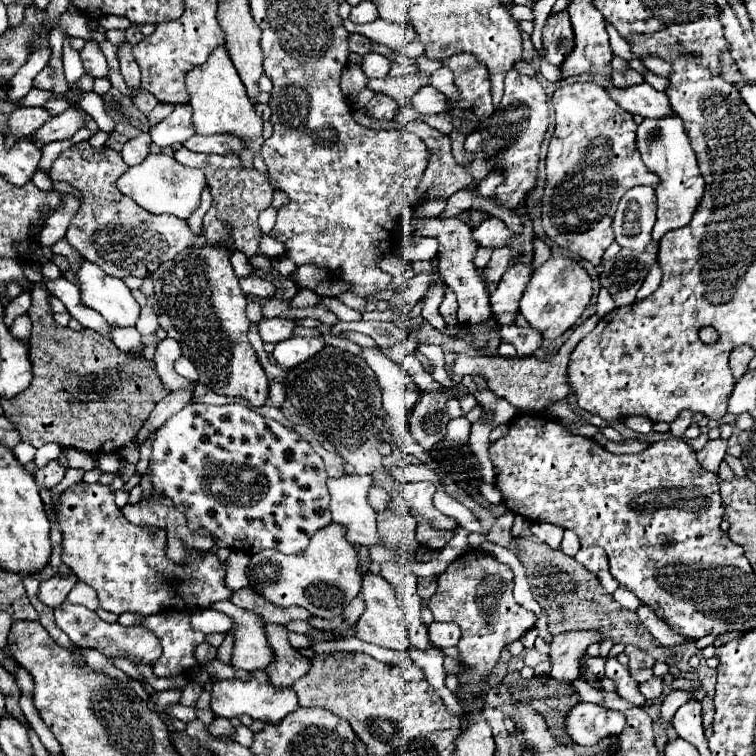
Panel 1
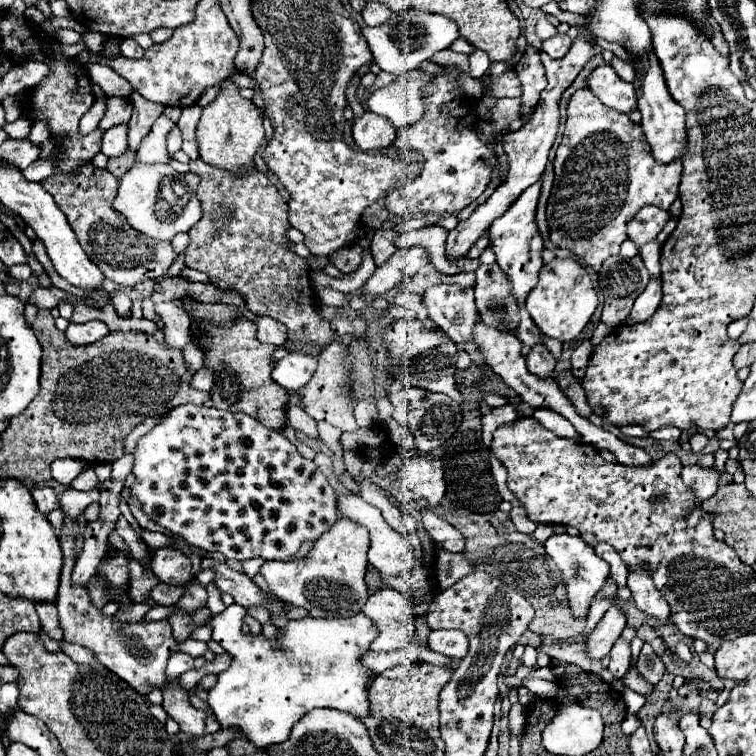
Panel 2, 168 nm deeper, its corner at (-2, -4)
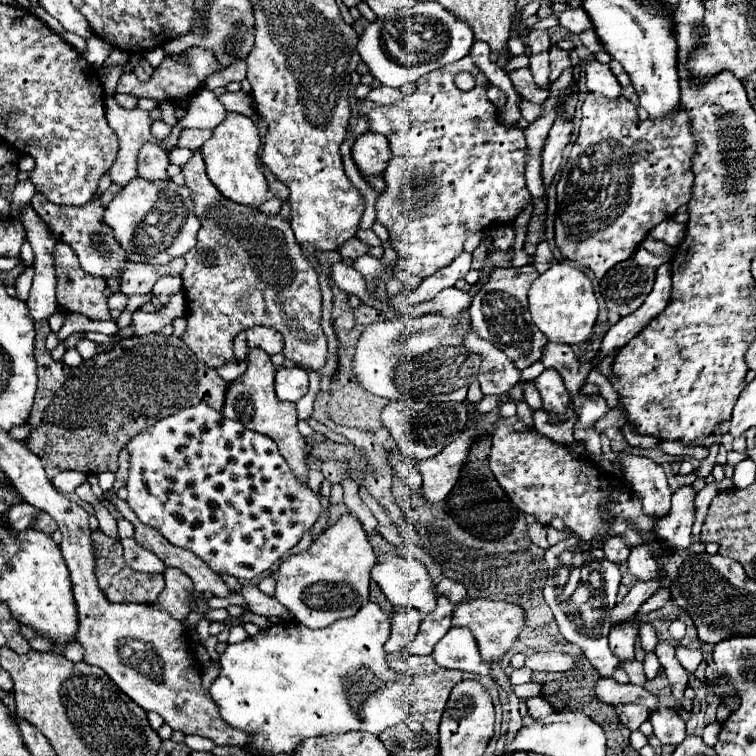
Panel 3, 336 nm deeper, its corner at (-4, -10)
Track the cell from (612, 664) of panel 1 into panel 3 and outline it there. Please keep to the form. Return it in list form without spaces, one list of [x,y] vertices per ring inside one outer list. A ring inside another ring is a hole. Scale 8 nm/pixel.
[[[633,620],[611,628],[611,632],[609,632],[611,652],[615,652],[615,656],[619,656],[621,664],[623,664],[623,660],[633,660],[635,636],[637,636],[637,624]]]

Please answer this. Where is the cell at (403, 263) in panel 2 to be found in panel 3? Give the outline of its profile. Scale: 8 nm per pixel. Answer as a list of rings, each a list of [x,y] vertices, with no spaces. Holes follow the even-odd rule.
[[[469,56],[437,68],[417,80],[413,94],[405,96],[395,106],[377,108],[373,102],[359,100],[357,108],[369,118],[371,130],[387,136],[391,148],[391,160],[385,168],[387,188],[379,196],[375,210],[377,222],[385,228],[439,228],[439,240],[433,236],[397,236],[391,238],[391,246],[397,252],[395,270],[405,270],[419,278],[435,274],[439,268],[447,266],[457,254],[463,252],[463,242],[475,230],[483,230],[493,224],[501,224],[515,218],[529,198],[525,186],[525,136],[519,126],[505,126],[497,118],[497,108],[489,102],[485,94],[487,78],[471,62]],[[459,72],[471,72],[477,80],[473,90],[459,90],[455,86],[455,76]]]

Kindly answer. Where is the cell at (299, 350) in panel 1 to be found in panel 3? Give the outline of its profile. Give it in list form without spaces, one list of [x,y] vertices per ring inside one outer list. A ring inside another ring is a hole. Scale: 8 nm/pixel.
[[[279,368],[275,374],[275,392],[279,400],[289,400],[289,402],[297,402],[301,396],[307,394],[309,388],[309,374],[299,368]]]

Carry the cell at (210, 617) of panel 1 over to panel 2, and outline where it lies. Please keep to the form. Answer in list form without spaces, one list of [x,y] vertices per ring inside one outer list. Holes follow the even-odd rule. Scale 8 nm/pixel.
[[[237,604],[225,608],[223,614],[213,616],[209,622],[213,626],[213,640],[223,646],[223,650],[233,658],[233,664],[217,676],[215,686],[209,690],[207,704],[215,712],[217,720],[225,728],[239,728],[243,736],[259,750],[271,744],[281,744],[289,738],[293,724],[301,716],[315,708],[335,708],[349,712],[357,718],[369,716],[369,698],[367,690],[373,680],[373,672],[363,666],[361,658],[369,650],[371,642],[379,636],[379,628],[369,622],[369,618],[359,612],[351,618],[301,618],[289,620],[285,628],[279,628],[275,638],[265,638],[263,634],[243,634],[239,628],[239,616],[245,616],[245,610]]]

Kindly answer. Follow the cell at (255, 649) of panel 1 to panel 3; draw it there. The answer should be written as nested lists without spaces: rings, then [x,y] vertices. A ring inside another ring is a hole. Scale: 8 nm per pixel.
[[[437,594],[437,606],[433,612],[429,612],[423,618],[413,644],[409,644],[407,648],[407,654],[417,654],[417,656],[431,654],[431,648],[435,646],[435,642],[451,628],[451,610],[453,610],[453,604],[441,594]]]

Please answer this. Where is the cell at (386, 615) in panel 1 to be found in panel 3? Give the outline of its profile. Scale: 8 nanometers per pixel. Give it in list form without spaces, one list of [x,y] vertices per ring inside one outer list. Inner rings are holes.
[[[395,608],[395,612],[391,614],[391,636],[385,642],[385,652],[387,654],[405,652],[419,630],[423,616],[425,614],[415,608]]]

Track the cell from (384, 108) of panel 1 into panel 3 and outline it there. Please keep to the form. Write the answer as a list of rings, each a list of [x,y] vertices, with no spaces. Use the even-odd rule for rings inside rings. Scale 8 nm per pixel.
[[[365,132],[357,136],[353,144],[353,160],[361,174],[383,174],[387,168],[387,162],[391,158],[389,144],[385,136],[379,136],[377,132]]]

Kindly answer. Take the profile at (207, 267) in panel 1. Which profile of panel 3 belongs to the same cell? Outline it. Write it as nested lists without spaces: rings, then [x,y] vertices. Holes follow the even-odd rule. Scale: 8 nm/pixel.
[[[251,348],[247,354],[247,370],[227,386],[225,404],[223,404],[221,414],[227,416],[229,420],[241,422],[249,430],[255,430],[259,434],[273,438],[277,442],[283,458],[287,460],[287,464],[295,472],[295,476],[299,480],[307,480],[307,462],[305,462],[307,450],[305,450],[305,438],[297,430],[295,404],[281,402],[275,396],[273,378],[275,378],[275,366],[273,366],[271,358],[267,356],[267,352],[263,352],[259,348]]]

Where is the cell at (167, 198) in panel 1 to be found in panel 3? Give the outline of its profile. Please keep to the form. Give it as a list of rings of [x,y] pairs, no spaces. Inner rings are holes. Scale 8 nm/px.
[[[137,176],[123,188],[107,206],[103,214],[103,222],[113,228],[115,238],[121,242],[121,246],[127,250],[127,256],[133,262],[151,262],[151,264],[165,264],[173,256],[183,256],[193,248],[197,242],[197,230],[199,230],[199,218],[195,216],[195,202],[191,200],[191,190],[183,184],[175,184],[171,178],[169,180],[143,180]]]

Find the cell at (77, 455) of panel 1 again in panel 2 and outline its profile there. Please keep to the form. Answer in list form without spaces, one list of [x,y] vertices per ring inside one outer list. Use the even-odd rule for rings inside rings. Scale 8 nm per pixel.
[[[85,470],[85,474],[81,478],[75,478],[75,482],[71,482],[71,486],[75,490],[91,490],[97,484],[99,484],[99,480],[97,480],[97,476],[95,476],[93,470]]]

